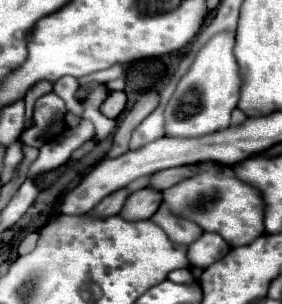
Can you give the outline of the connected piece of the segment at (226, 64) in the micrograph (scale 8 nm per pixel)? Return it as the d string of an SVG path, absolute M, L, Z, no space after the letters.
M234 32L216 34L198 54L186 76L176 86L174 96L170 98L164 118L166 118L166 134L180 138L196 138L216 130L224 130L230 126L230 114L238 104L242 76L238 62L234 58Z

